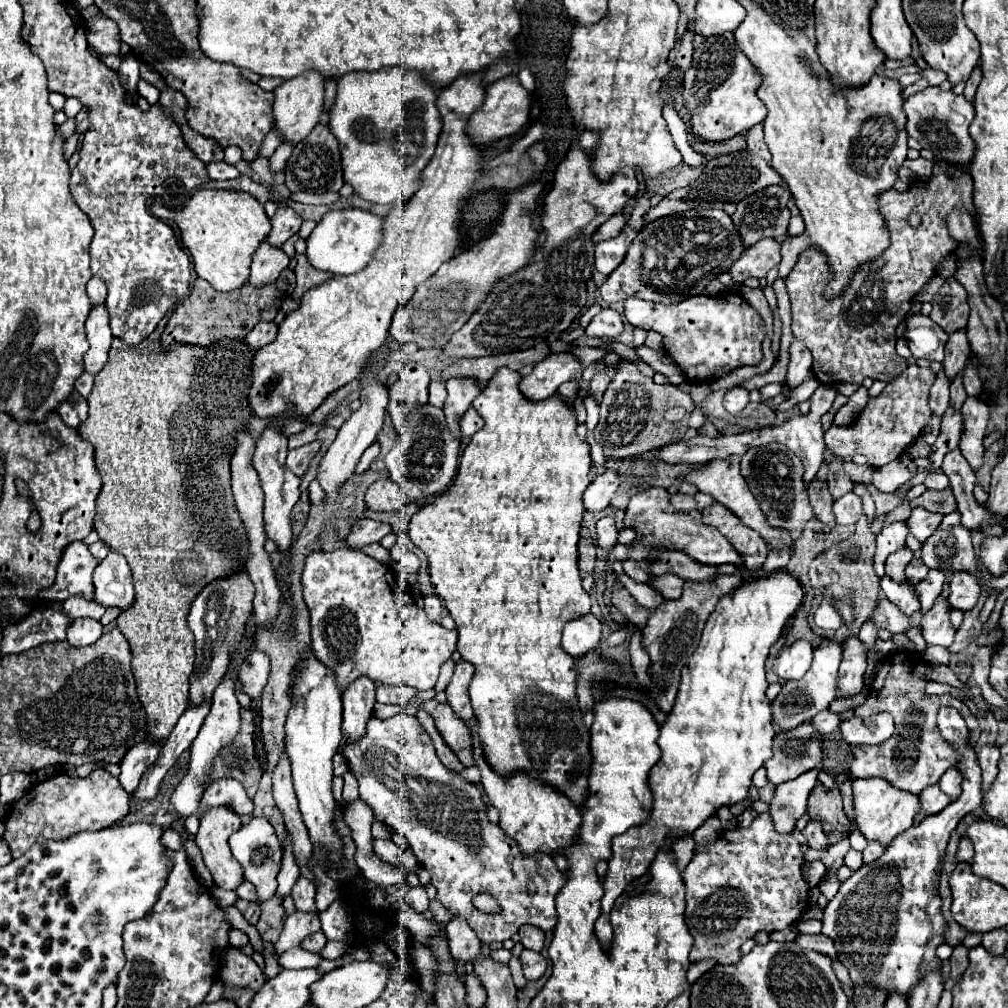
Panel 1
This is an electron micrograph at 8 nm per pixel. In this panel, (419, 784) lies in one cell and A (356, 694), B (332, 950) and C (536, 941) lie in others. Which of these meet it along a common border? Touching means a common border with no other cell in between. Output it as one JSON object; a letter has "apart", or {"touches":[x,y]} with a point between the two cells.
{"A":{"touches":[361,737]},"B":"apart","C":{"touches":[533,926]}}

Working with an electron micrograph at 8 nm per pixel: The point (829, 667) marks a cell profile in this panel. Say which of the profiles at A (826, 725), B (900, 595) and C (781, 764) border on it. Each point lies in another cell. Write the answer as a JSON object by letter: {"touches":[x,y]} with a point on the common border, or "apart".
{"A":{"touches":[817,712]},"B":"apart","C":{"touches":[793,728]}}

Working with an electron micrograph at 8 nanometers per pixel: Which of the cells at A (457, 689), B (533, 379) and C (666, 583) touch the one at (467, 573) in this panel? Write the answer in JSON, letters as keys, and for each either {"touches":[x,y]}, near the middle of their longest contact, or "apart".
{"A":{"touches":[469,685]},"B":{"touches":[529,399]},"C":"apart"}

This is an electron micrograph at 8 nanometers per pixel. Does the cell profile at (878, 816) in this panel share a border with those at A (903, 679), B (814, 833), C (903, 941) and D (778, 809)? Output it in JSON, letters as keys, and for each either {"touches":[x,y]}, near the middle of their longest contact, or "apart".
{"A":{"touches":[887,783]},"B":"apart","C":{"touches":[899,835]},"D":"apart"}

